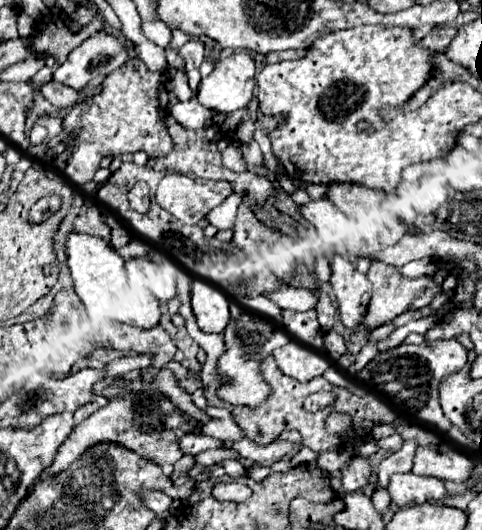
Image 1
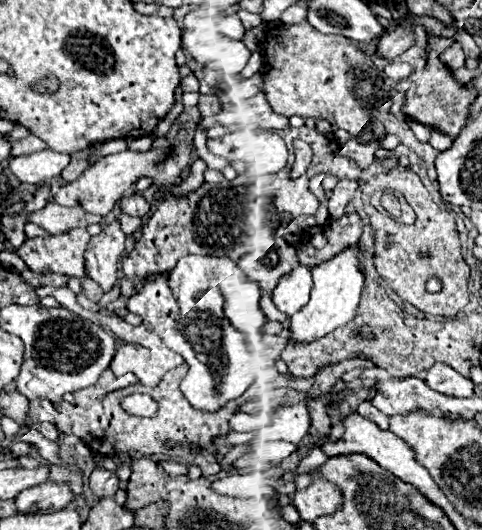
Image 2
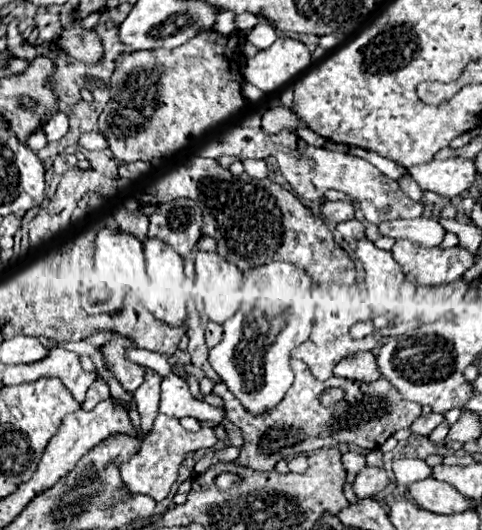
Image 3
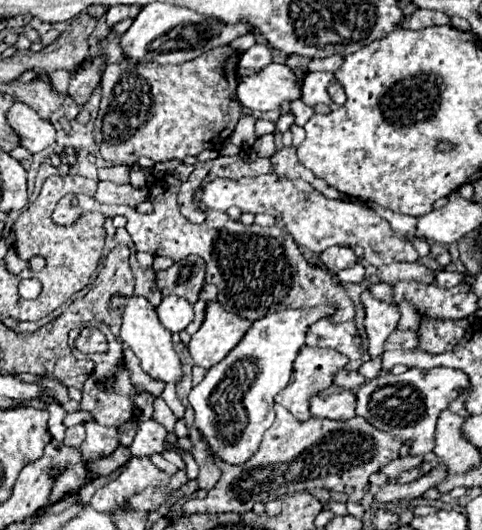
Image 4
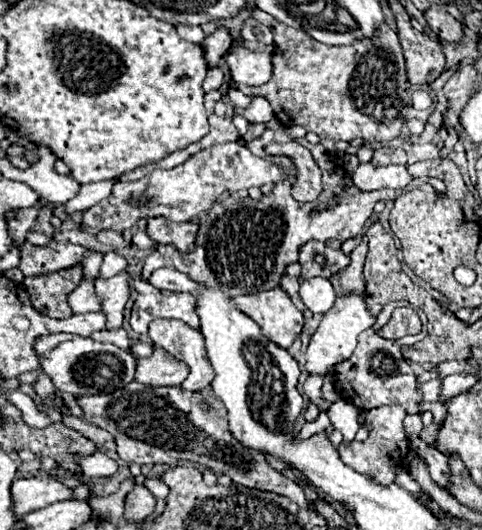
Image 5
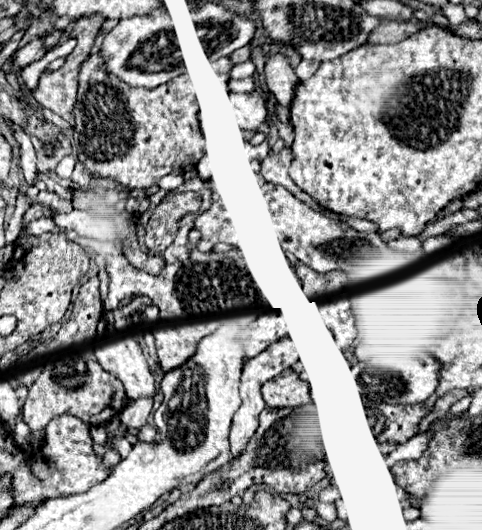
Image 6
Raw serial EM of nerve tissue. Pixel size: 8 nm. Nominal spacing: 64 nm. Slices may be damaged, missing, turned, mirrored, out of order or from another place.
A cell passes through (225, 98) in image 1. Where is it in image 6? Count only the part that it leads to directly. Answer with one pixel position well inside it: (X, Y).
(249, 110)

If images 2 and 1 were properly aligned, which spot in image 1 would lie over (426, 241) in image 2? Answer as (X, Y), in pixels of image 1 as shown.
(14, 247)

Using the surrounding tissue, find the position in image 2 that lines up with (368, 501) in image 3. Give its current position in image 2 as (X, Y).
(103, 509)

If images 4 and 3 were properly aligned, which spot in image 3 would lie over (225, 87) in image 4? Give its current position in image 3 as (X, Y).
(234, 70)

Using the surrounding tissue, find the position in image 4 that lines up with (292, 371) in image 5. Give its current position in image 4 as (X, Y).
(199, 394)

